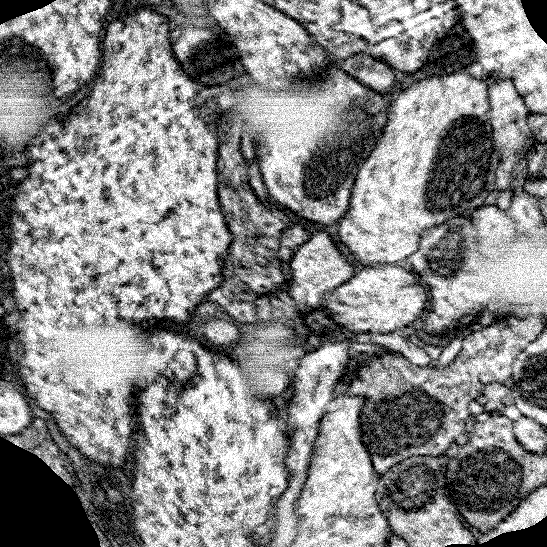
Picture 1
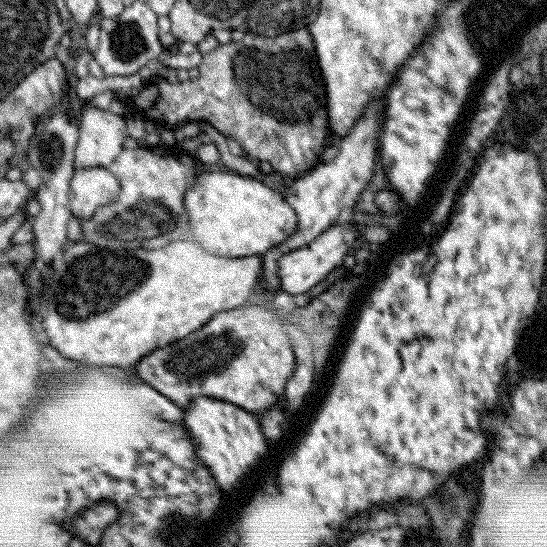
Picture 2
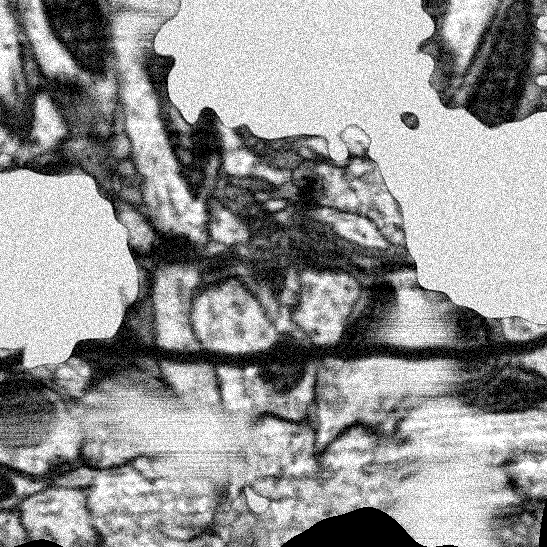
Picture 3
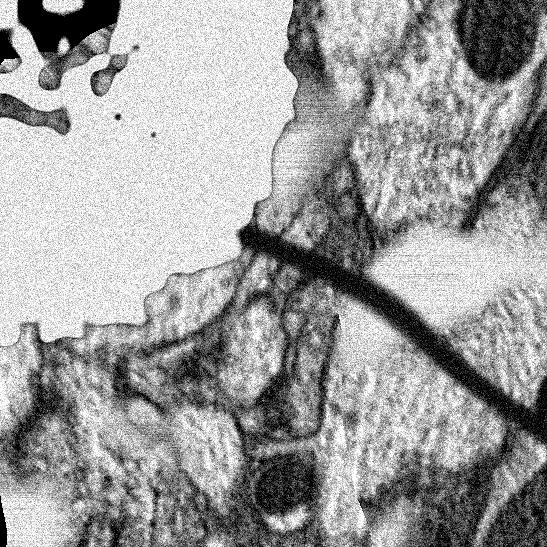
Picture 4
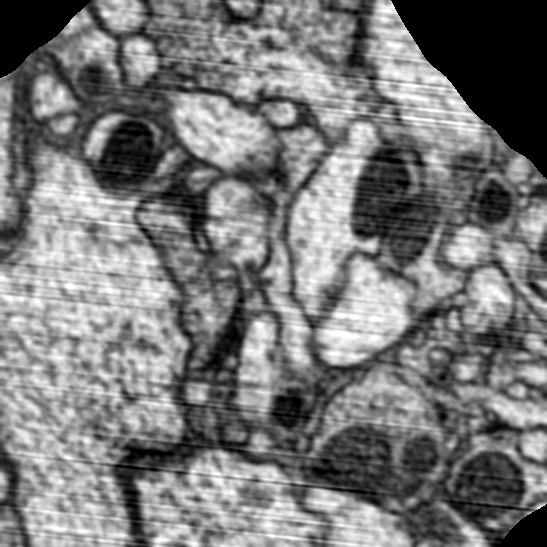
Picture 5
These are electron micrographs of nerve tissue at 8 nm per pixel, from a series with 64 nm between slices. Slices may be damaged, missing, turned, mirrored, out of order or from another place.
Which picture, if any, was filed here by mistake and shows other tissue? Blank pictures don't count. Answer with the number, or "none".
3

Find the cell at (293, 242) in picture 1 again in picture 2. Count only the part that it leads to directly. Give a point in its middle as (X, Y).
(285, 303)

